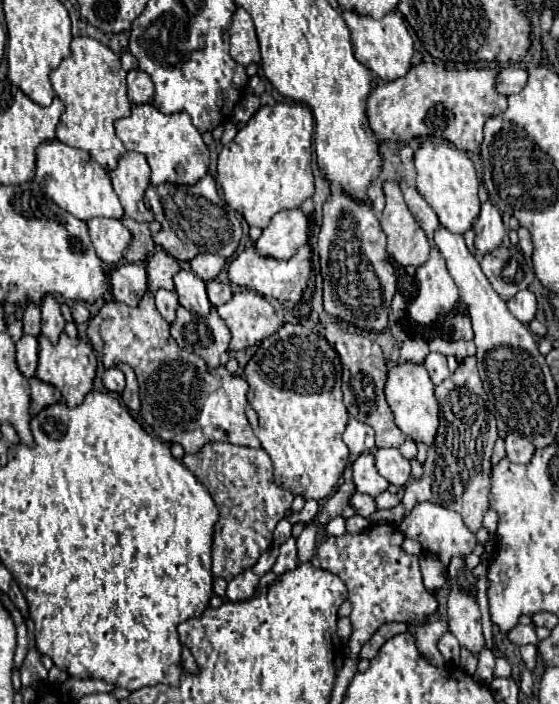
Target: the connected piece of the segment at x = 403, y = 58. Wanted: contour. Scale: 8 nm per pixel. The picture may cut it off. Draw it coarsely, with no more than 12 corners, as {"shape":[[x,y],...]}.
{"shape":[[345,10],[355,58],[381,80],[409,72],[413,38],[401,14]]}

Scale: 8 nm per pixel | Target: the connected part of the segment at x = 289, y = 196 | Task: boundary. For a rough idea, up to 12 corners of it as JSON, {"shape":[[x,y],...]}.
{"shape":[[279,102],[223,146],[225,202],[265,228],[313,196],[313,114]]}

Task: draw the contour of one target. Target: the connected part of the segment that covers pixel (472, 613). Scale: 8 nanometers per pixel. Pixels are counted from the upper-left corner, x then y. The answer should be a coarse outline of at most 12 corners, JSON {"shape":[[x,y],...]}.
{"shape":[[449,594],[449,632],[477,656],[485,648],[477,600]]}

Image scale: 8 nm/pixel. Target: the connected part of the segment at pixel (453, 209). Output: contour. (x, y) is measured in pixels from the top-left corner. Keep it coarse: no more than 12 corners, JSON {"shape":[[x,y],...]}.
{"shape":[[447,142],[415,152],[417,192],[457,234],[479,216],[471,158]]}

